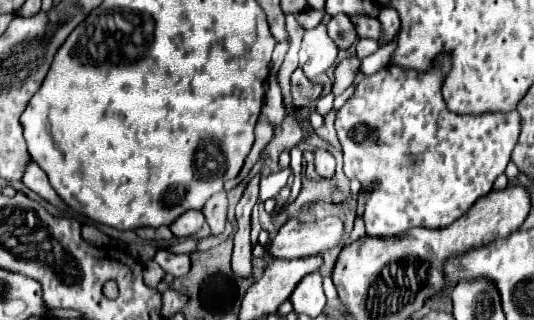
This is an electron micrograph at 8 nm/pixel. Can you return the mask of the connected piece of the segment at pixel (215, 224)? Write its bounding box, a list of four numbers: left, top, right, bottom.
[202,190,228,234]

